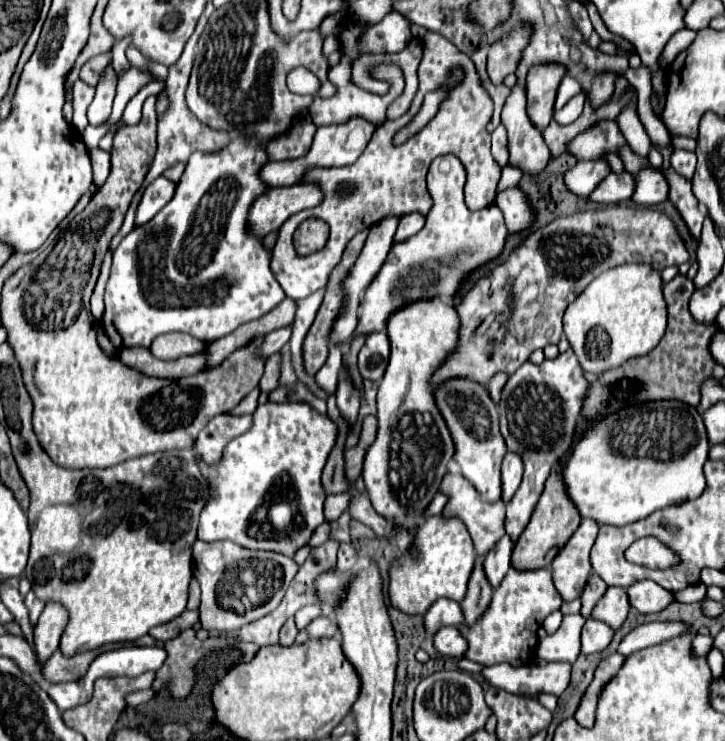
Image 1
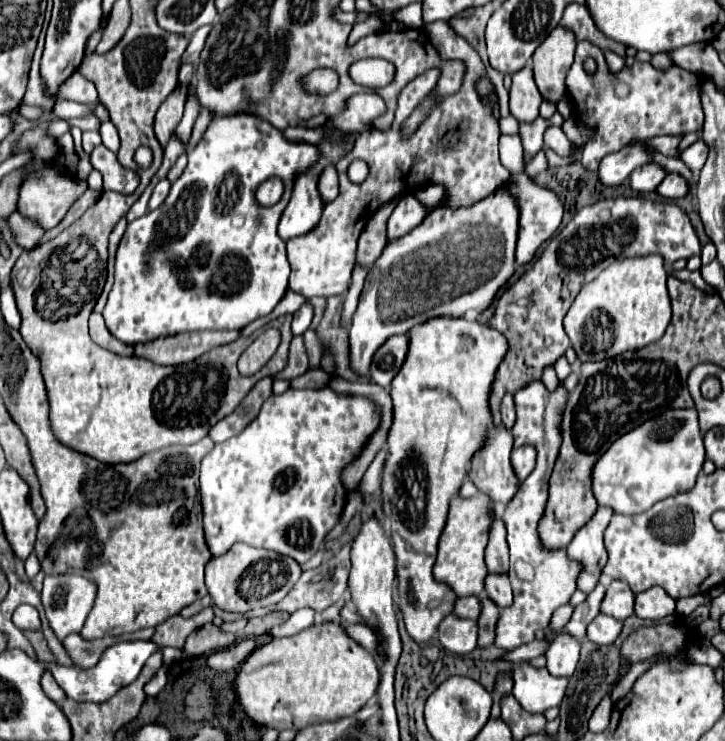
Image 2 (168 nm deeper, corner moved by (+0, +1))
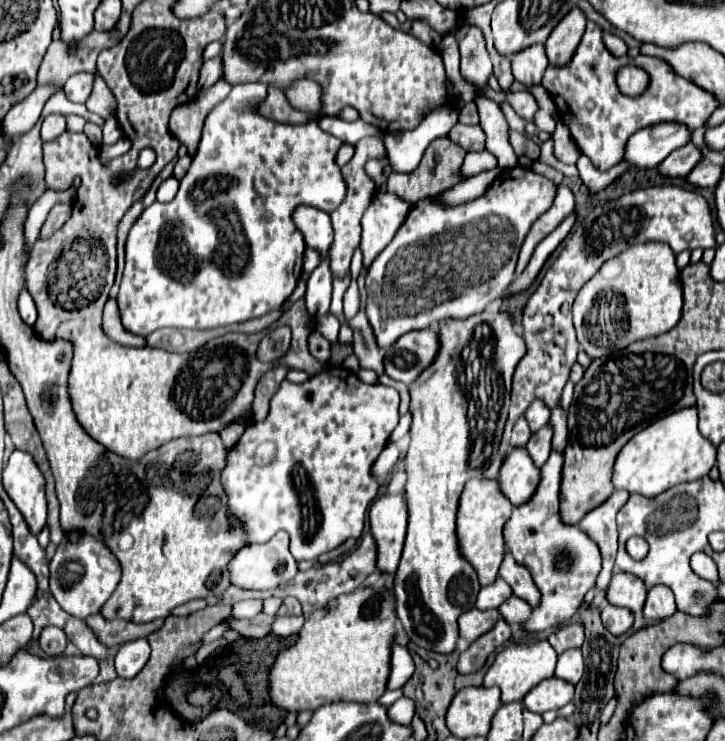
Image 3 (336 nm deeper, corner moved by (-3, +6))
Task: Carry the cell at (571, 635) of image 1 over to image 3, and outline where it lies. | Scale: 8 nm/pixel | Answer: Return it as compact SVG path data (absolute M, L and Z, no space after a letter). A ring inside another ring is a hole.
M566 650L566 654L558 656L556 678L562 678L570 684L578 684L582 674L584 674L584 662L580 650Z

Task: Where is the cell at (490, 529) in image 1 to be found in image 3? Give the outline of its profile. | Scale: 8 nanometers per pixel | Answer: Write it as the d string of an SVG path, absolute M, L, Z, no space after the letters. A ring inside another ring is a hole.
M506 552L506 558L500 566L500 576L506 578L506 582L510 582L512 590L518 598L526 600L530 606L540 604L542 596L530 576L530 572L524 566L518 566L518 562L514 562L514 558L510 558L510 552Z

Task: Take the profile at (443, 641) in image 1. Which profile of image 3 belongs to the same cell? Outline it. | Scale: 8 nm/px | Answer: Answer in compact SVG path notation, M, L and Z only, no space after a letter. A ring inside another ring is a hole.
M472 608L470 612L462 614L460 620L458 620L460 634L462 634L464 640L474 642L476 638L480 638L488 630L492 630L498 620L500 620L500 612L498 610L478 610L478 608Z

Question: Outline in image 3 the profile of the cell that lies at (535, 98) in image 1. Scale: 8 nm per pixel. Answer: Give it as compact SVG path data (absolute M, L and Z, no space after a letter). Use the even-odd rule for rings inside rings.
M576 6L562 18L562 22L550 32L550 38L546 40L546 54L550 58L550 64L562 66L564 62L570 62L574 56L574 50L584 34L586 28L586 16Z

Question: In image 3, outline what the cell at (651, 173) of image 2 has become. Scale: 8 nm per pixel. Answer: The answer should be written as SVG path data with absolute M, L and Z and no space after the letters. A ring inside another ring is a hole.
M688 144L688 146L682 146L678 150L674 150L660 166L660 174L664 176L670 176L670 178L676 178L676 176L688 176L690 170L702 160L702 150L694 144Z

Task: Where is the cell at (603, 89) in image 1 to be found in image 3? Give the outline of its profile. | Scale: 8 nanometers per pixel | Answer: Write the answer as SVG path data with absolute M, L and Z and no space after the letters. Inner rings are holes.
M604 34L604 44L606 44L606 48L614 54L614 56L624 56L626 52L628 52L628 46L626 46L626 42L622 40L622 38L618 38L618 36L614 36L614 34Z

